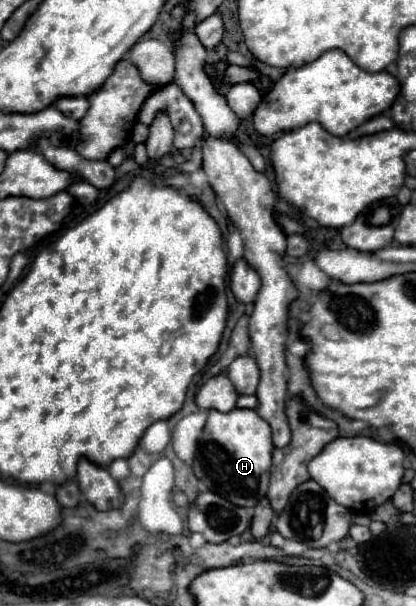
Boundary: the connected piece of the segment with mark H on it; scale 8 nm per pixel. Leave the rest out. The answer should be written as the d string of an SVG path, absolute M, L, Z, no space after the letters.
M233 409L229 413L209 411L197 449L197 475L209 491L219 493L233 505L255 507L269 489L273 449L271 427L253 409Z

